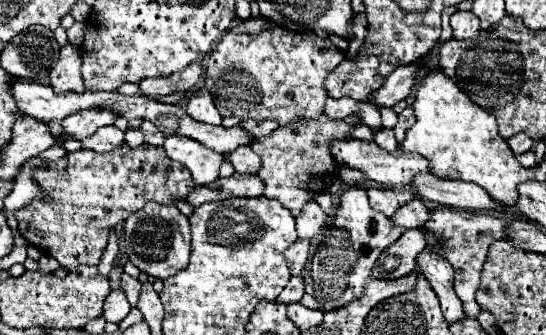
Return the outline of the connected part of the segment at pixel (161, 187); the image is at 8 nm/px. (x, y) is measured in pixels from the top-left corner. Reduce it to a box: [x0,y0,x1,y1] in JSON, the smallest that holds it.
[18,143,194,271]

